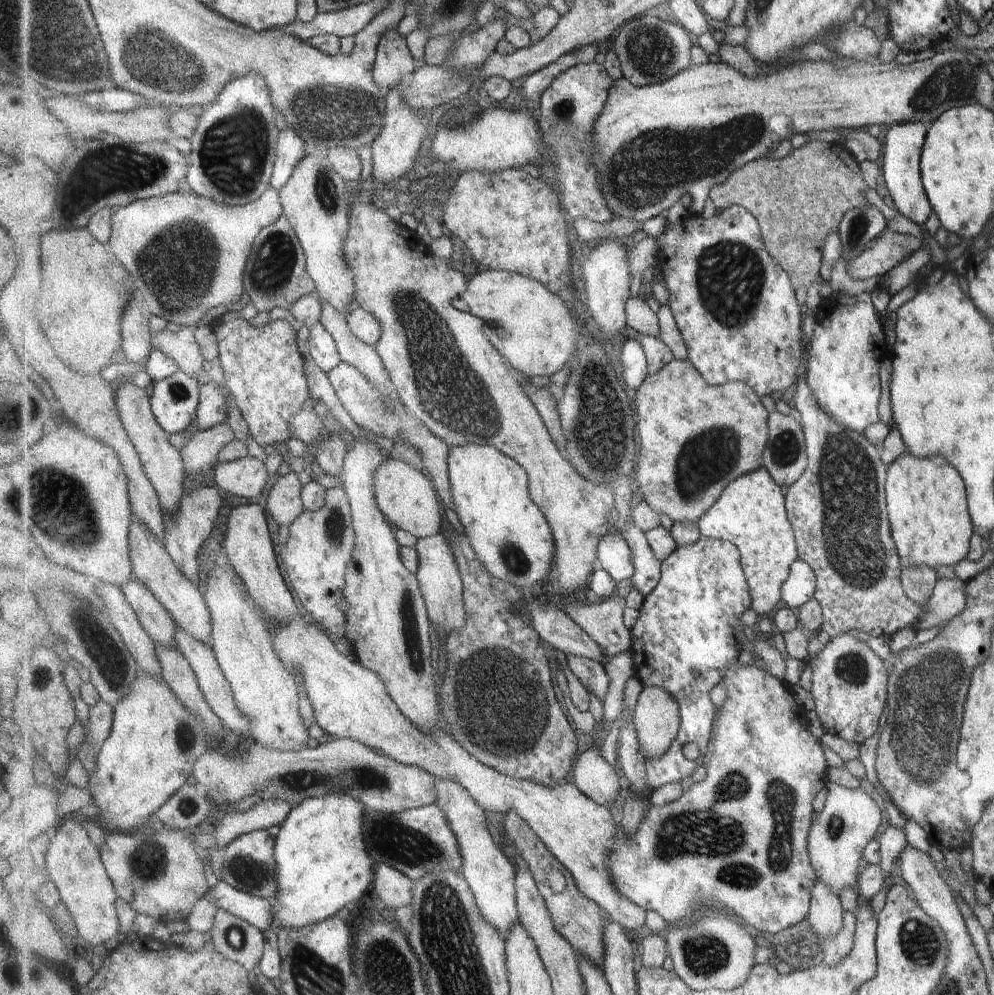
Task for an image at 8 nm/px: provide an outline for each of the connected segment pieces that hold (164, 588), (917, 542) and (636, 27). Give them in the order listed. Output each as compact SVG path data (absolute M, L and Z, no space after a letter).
M133 511L129 533L130 555L135 577L140 578L171 613L176 624L189 631L195 638L211 647L214 626L210 607L201 596L197 585L179 568L170 552L150 526Z
M907 453L897 457L886 468L884 498L889 516L891 538L900 561L911 567L926 566L936 572L937 566L953 565L965 560L970 536L974 533L967 509L964 484L957 471L939 455L914 457Z
M646 14L625 23L613 43L613 50L621 62L623 76L636 87L644 87L668 81L681 71L687 70L693 65L694 47L687 32L679 23L673 24Z

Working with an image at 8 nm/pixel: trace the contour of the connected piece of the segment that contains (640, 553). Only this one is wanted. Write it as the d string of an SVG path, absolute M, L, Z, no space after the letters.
M632 524L623 536L630 543L636 573L631 579L633 586L646 598L657 588L661 580L661 561L655 556L646 533Z

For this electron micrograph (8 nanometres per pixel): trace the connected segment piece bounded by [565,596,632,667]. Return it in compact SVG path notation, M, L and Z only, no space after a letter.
M618 596L599 604L569 604L565 608L604 654L604 667L619 654L632 650L631 629L623 624L623 610L625 599Z

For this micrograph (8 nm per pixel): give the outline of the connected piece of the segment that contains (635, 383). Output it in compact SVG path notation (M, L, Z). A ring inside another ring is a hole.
M629 339L621 351L621 364L619 364L621 374L636 392L650 375L645 349L638 340Z

